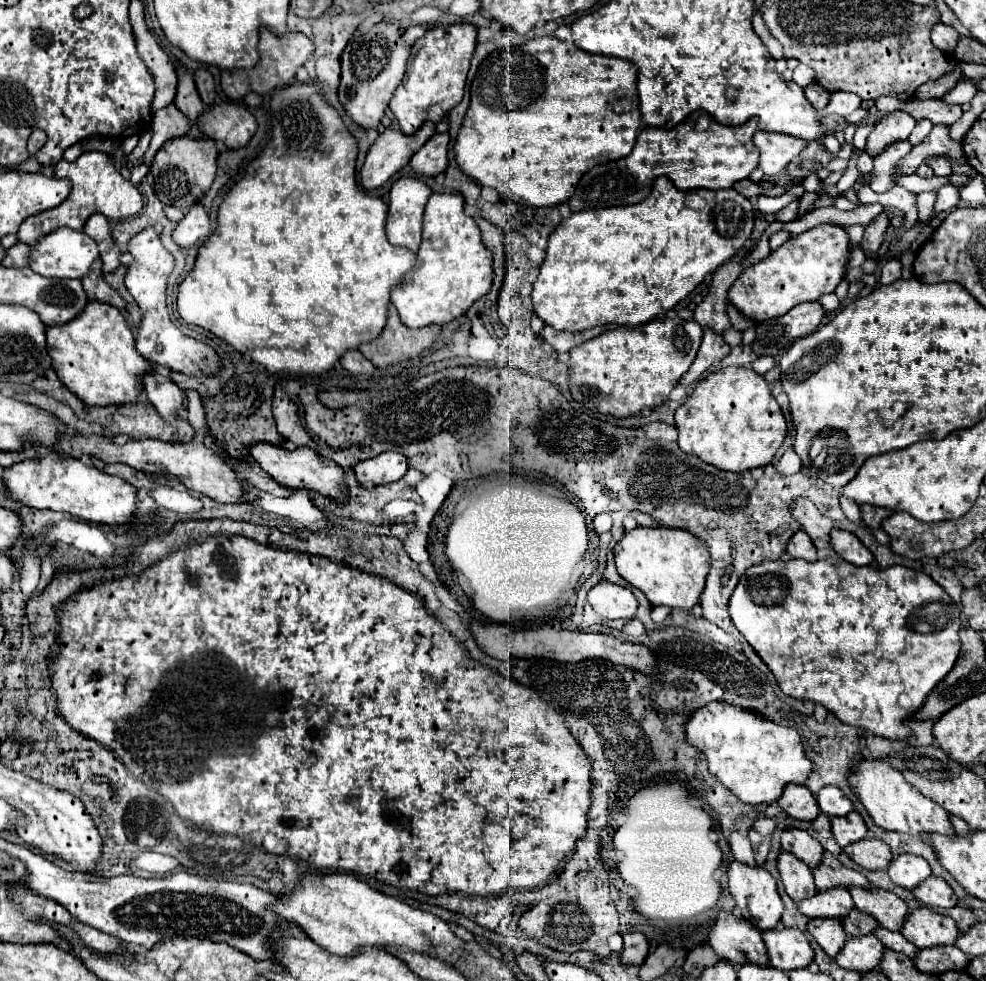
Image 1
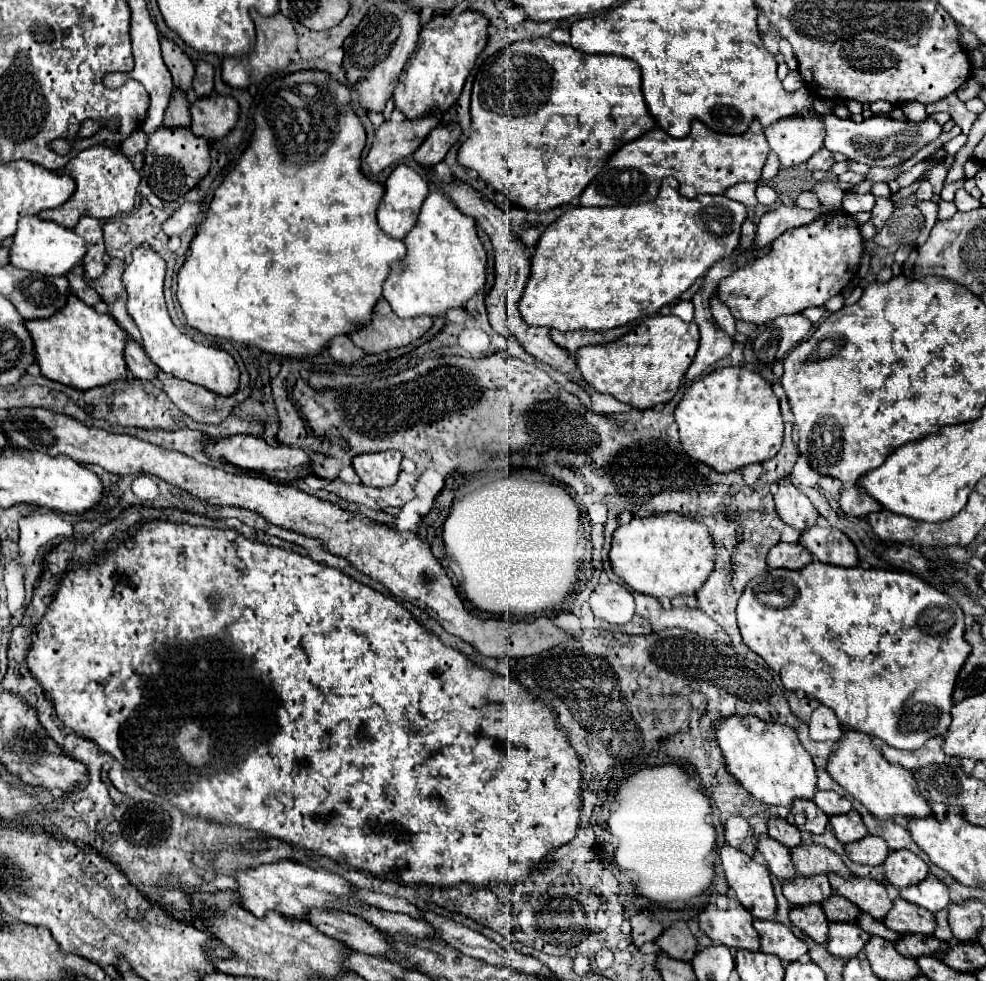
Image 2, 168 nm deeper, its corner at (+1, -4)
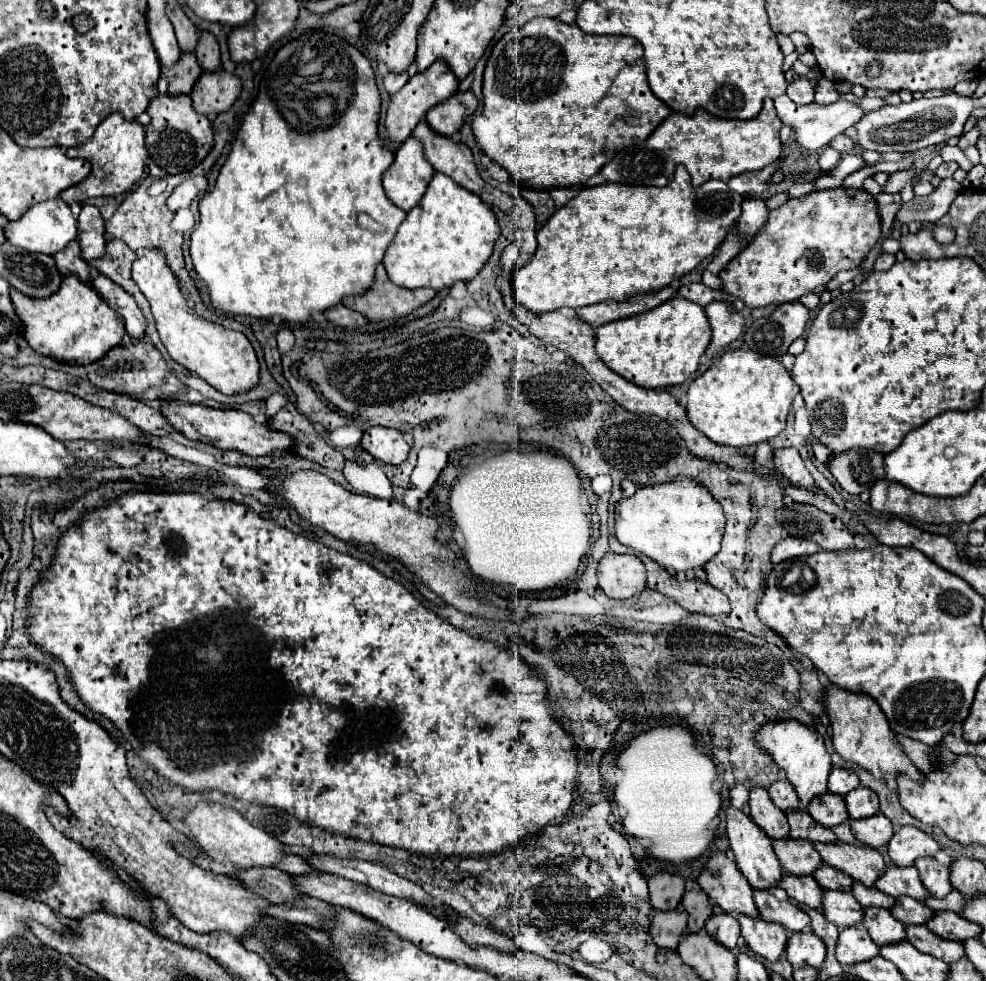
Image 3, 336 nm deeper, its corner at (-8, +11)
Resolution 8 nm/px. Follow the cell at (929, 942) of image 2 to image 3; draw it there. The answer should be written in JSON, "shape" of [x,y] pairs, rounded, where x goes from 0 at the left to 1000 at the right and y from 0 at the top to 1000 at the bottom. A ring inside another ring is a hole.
{"shape":[[[925,914],[909,916],[905,933],[915,943],[939,943],[947,935],[947,931],[939,923],[935,923],[933,918],[927,918]]]}

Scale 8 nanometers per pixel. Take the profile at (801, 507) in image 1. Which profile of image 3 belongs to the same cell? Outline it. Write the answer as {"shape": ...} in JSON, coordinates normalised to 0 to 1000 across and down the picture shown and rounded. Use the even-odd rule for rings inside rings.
{"shape":[[[799,456],[799,458],[787,458],[785,460],[785,476],[793,486],[797,486],[799,494],[809,496],[809,498],[819,498],[819,501],[830,501],[824,484],[817,480],[815,470],[809,462],[809,458]]]}

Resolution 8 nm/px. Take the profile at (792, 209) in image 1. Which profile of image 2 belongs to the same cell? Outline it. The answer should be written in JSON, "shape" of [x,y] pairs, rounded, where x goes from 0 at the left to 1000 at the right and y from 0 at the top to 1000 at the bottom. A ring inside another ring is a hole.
{"shape":[[[818,194],[818,196],[812,196],[810,198],[810,202],[808,202],[808,210],[812,210],[812,212],[829,212],[829,206],[831,206],[831,202],[827,200],[827,196],[823,196],[823,194]]]}

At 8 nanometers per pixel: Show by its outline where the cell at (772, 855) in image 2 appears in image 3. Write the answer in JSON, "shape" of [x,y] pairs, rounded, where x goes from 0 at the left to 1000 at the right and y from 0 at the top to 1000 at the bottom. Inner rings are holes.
{"shape":[[[765,802],[761,806],[761,829],[765,839],[781,853],[781,855],[799,855],[799,835],[779,812],[779,806],[773,802]]]}

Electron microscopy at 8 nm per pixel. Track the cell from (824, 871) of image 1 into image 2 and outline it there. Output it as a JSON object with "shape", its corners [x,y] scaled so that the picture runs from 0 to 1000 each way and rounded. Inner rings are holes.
{"shape":[[[810,860],[808,864],[802,864],[802,877],[812,893],[839,891],[843,887],[853,893],[863,893],[861,885],[855,881],[855,877],[837,862]]]}

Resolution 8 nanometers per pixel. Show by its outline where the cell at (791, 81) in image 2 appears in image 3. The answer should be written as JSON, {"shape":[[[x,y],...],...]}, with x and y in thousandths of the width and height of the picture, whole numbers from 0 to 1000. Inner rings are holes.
{"shape":[[[809,78],[807,83],[803,83],[801,87],[799,87],[799,99],[805,103],[805,105],[811,105],[811,107],[815,107],[815,105],[822,105],[824,101],[826,101],[826,87],[819,83],[819,81],[815,81],[815,78]]]}

